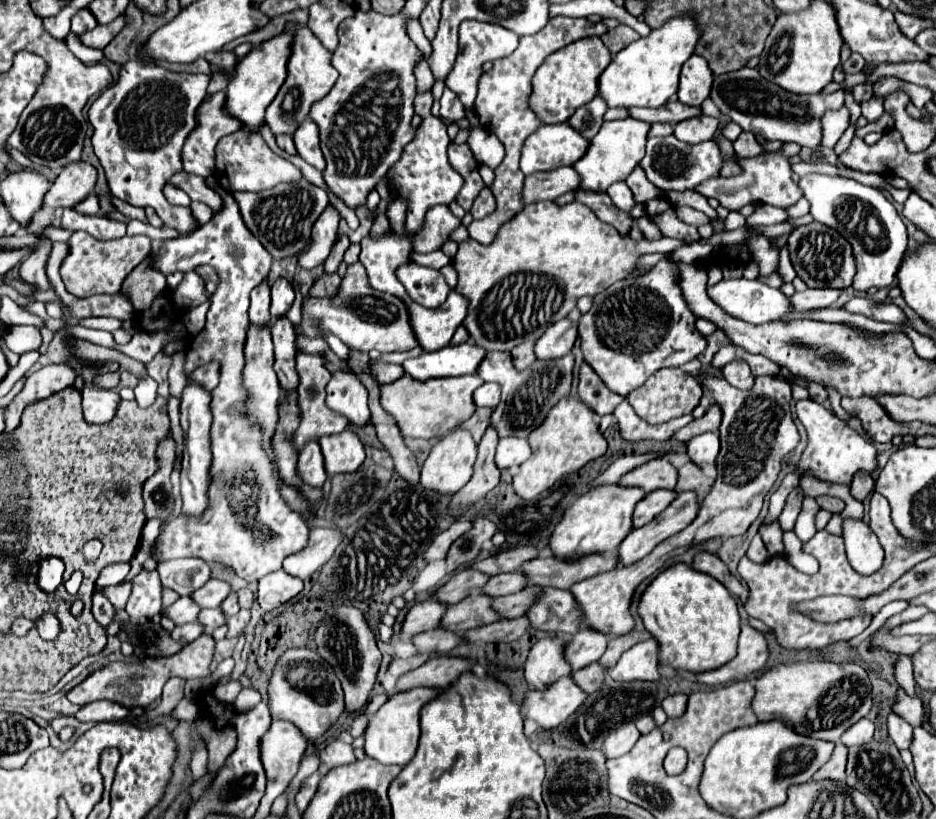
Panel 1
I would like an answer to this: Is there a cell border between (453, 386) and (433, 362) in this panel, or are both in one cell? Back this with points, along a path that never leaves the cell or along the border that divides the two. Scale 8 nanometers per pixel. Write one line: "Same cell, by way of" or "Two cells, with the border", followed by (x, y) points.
Two cells, with the border (405, 374), (409, 375), (411, 378), (423, 382), (433, 378), (463, 377), (464, 375), (477, 374)

